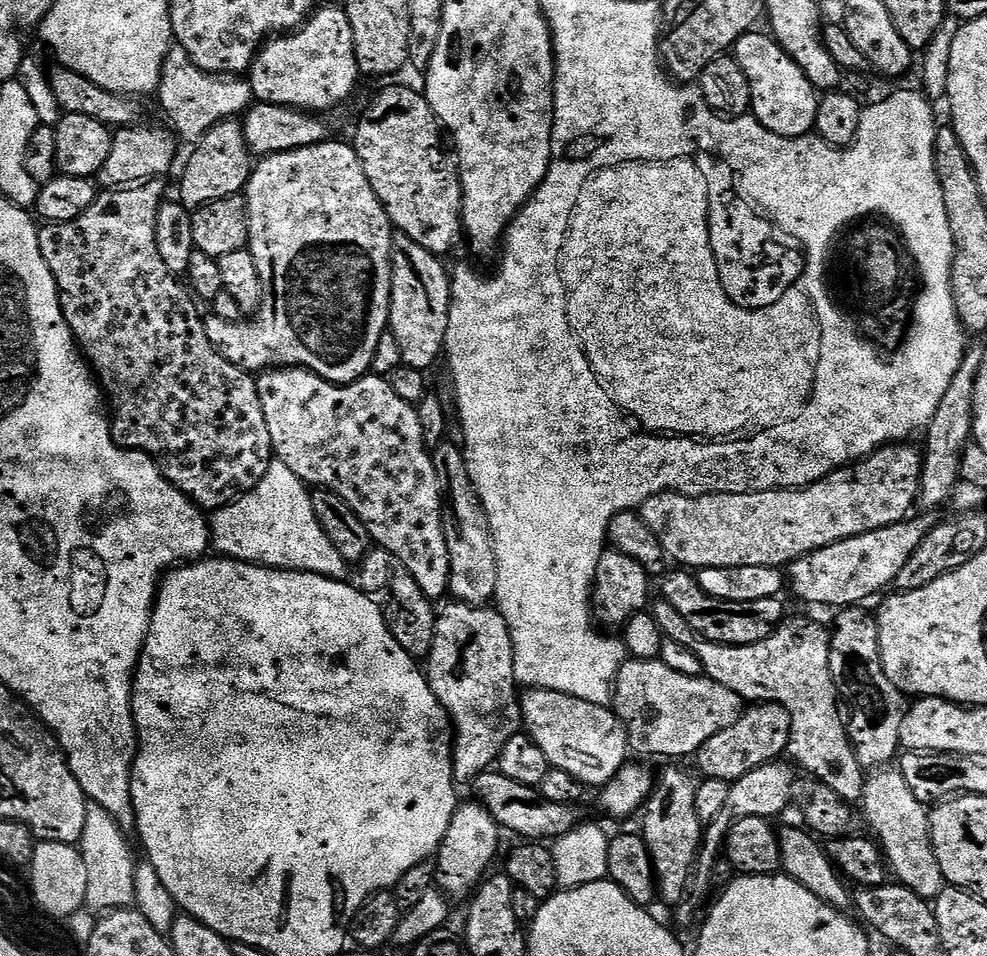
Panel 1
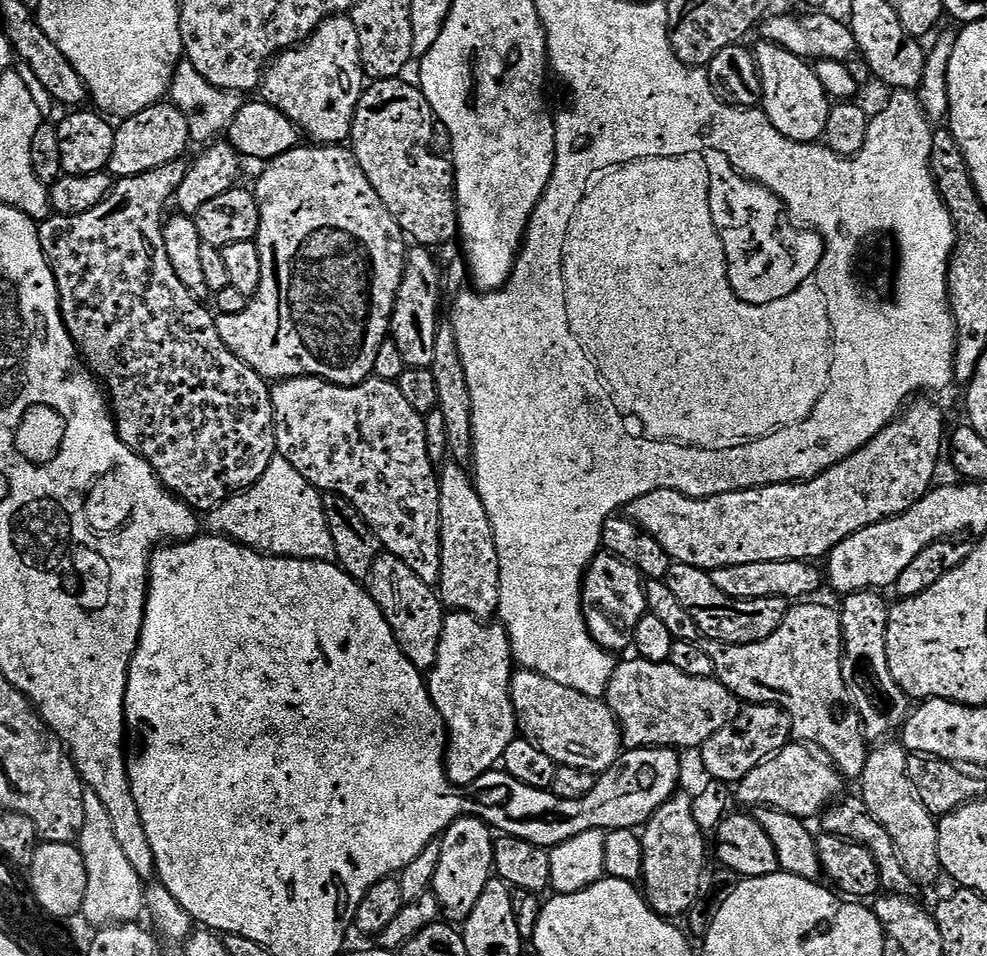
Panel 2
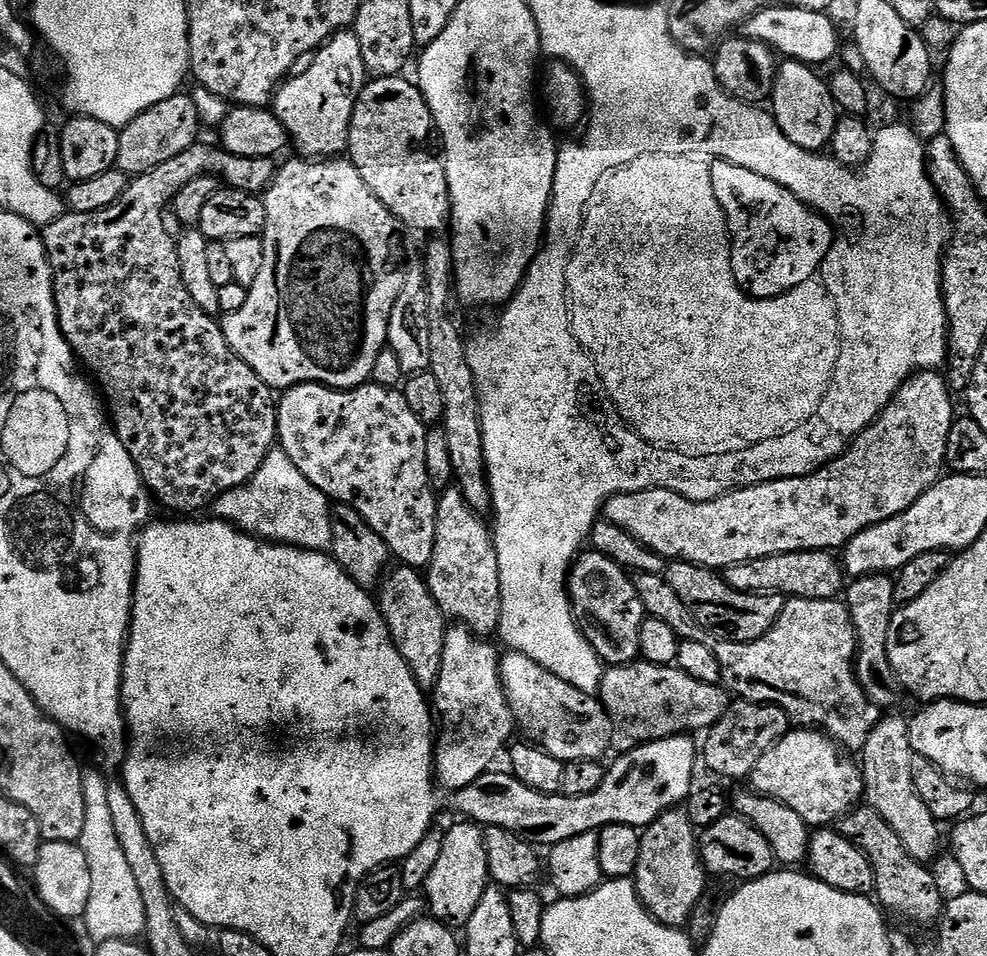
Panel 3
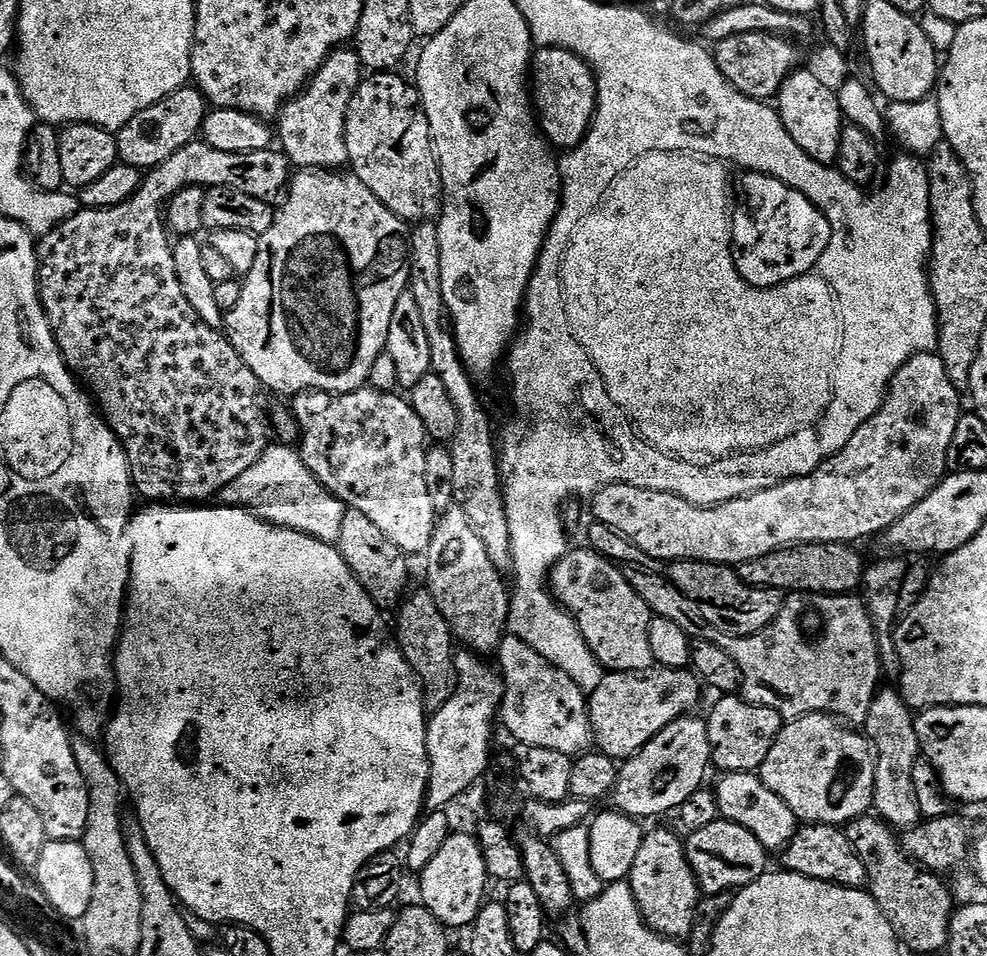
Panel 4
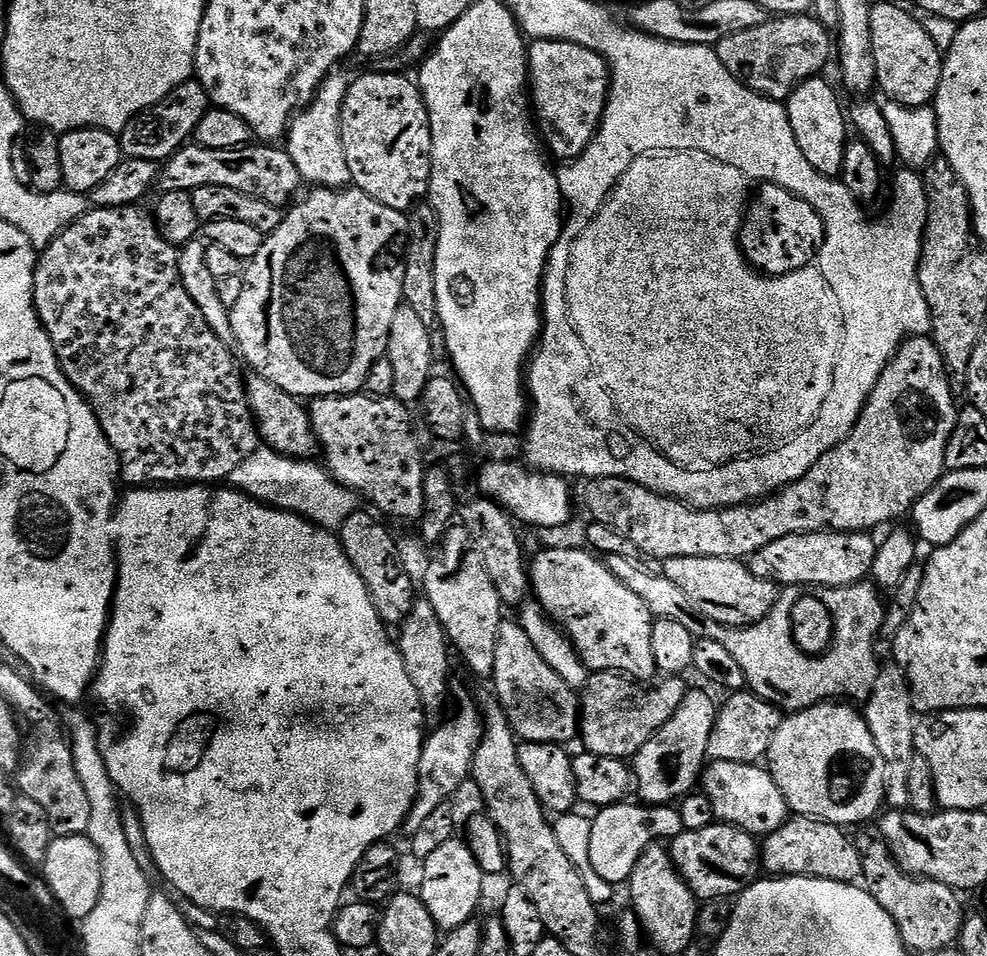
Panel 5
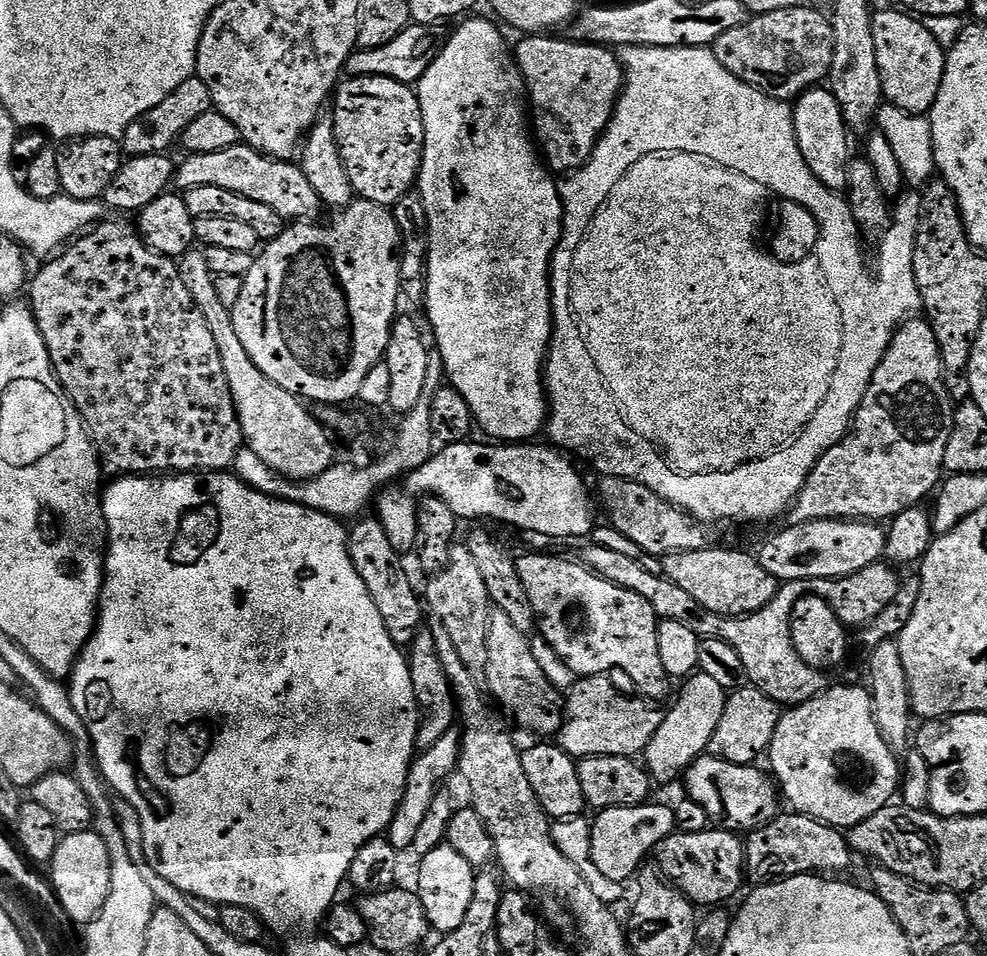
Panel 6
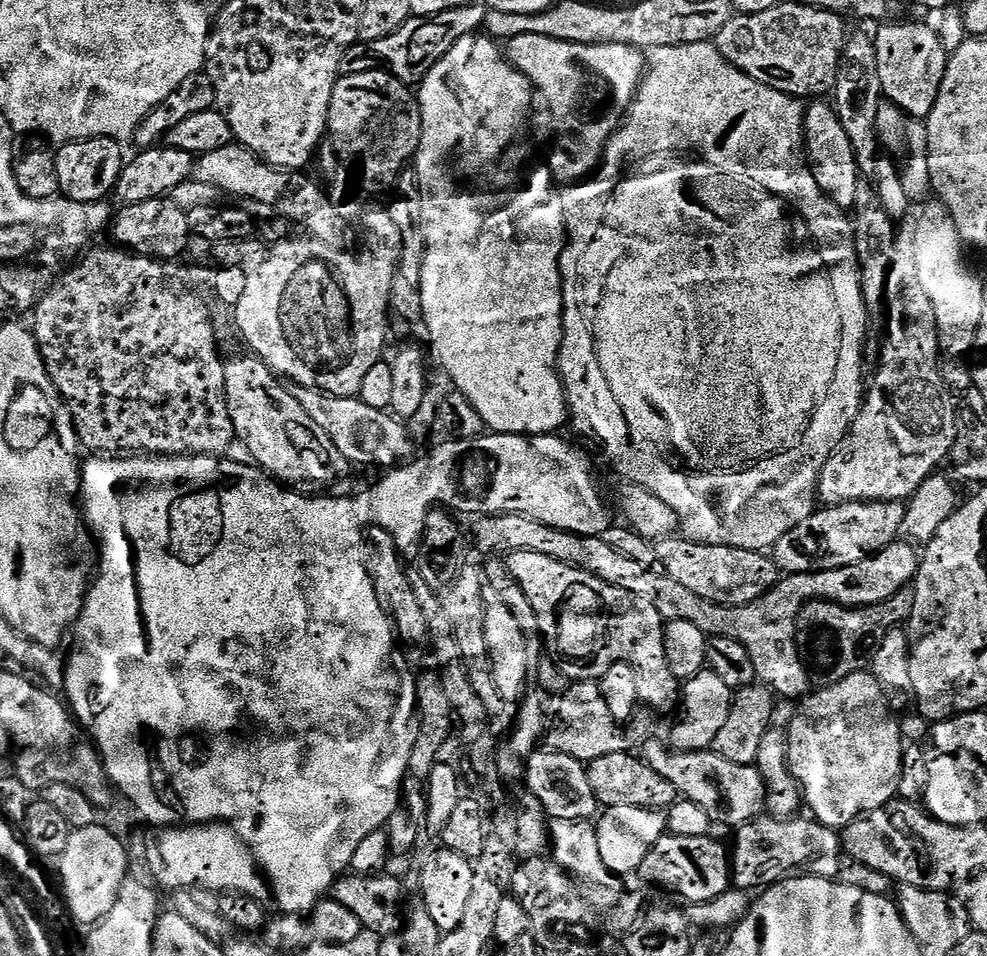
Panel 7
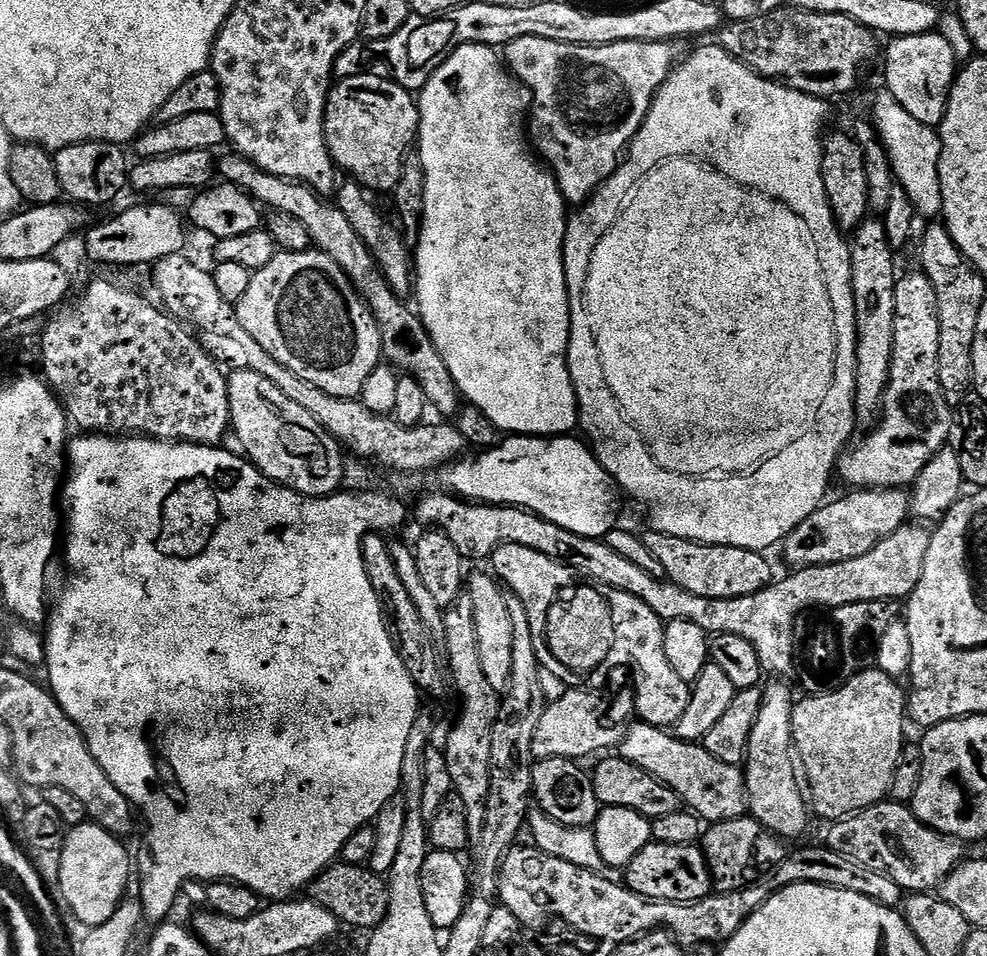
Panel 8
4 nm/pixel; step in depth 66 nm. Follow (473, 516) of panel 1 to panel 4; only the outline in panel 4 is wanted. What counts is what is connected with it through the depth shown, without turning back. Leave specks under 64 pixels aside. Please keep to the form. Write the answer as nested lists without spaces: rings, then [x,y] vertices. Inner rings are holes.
[[[450,507],[439,513],[434,538],[426,553],[428,559],[428,584],[426,590],[438,602],[442,618],[450,626],[453,637],[460,640],[469,652],[488,658],[499,649],[508,632],[508,614],[510,612],[509,585],[504,584],[505,577],[490,562],[482,538],[474,534],[470,518],[461,508]]]

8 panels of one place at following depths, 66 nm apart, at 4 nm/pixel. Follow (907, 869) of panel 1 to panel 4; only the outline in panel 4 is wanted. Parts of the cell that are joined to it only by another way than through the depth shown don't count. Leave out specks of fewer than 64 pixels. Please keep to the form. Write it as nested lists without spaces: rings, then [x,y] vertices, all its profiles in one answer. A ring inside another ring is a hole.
[[[877,691],[870,706],[866,735],[876,753],[872,799],[875,815],[896,830],[915,828],[922,817],[918,810],[918,797],[914,794],[914,762],[921,759],[922,753],[913,709],[908,707],[899,691]]]

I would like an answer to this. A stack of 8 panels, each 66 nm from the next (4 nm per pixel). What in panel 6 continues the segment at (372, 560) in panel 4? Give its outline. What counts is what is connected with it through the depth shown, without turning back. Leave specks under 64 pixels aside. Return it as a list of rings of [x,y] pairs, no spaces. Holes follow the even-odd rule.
[[[357,519],[353,523],[357,524],[351,525],[348,534],[348,553],[354,562],[354,570],[358,570],[358,578],[366,582],[366,590],[370,590],[370,598],[374,598],[374,606],[378,606],[378,614],[382,614],[382,622],[386,622],[386,630],[393,642],[401,646],[411,645],[412,639],[421,631],[426,620],[421,593],[420,596],[416,593],[416,588],[400,561],[400,552],[396,549],[395,542],[388,537],[387,530],[376,520],[364,519]]]

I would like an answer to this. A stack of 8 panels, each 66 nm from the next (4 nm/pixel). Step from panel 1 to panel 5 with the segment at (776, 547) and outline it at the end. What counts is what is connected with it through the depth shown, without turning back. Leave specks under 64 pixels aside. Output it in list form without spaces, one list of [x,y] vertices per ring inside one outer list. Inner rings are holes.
[[[931,335],[914,336],[904,341],[903,346],[894,354],[894,358],[886,366],[886,370],[882,370],[882,374],[878,378],[870,398],[864,404],[864,409],[854,426],[854,430],[850,430],[850,434],[841,444],[834,446],[826,454],[822,454],[822,458],[818,458],[815,466],[801,480],[788,485],[787,488],[761,499],[759,502],[737,504],[731,508],[719,510],[694,510],[691,504],[683,500],[677,500],[675,496],[663,496],[661,492],[650,490],[638,482],[630,482],[626,478],[618,478],[617,476],[602,476],[587,481],[588,489],[584,492],[584,504],[588,507],[588,512],[592,515],[591,519],[595,523],[602,526],[610,526],[610,530],[618,530],[618,534],[622,534],[622,538],[630,538],[630,542],[634,542],[634,546],[638,546],[638,550],[642,550],[642,554],[646,554],[653,561],[657,560],[657,562],[663,562],[670,558],[694,558],[695,556],[698,558],[744,560],[747,557],[753,556],[758,550],[762,550],[762,546],[770,546],[770,542],[778,542],[778,538],[786,538],[790,534],[806,534],[807,532],[868,532],[873,530],[872,528],[878,527],[879,524],[889,523],[888,525],[891,525],[893,522],[896,522],[891,522],[891,520],[896,520],[899,516],[907,517],[911,513],[913,506],[940,481],[940,477],[946,471],[944,467],[946,446],[950,442],[950,434],[956,425],[957,415],[958,400],[950,390],[950,382],[948,381],[948,375],[944,369],[942,354],[938,350],[938,346],[932,341]]]

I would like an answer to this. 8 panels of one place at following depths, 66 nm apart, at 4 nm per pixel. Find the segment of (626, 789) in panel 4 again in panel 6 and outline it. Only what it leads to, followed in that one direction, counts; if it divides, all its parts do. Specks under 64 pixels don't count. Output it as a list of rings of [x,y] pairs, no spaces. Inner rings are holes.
[[[697,671],[687,677],[679,685],[680,697],[672,704],[672,709],[664,712],[664,721],[642,753],[646,771],[657,785],[668,784],[671,780],[679,781],[688,767],[699,756],[708,751],[710,738],[714,738],[714,730],[718,730],[718,722],[722,722],[722,710],[726,699],[726,689],[718,686],[714,678]],[[681,687],[681,688],[680,688]]]

